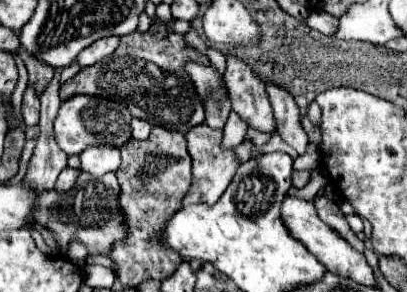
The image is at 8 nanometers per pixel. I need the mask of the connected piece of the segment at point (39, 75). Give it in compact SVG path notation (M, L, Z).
M18 51L18 55L24 59L26 69L28 69L28 87L32 87L36 91L36 95L40 97L44 93L44 89L48 87L48 83L54 77L54 69L46 67L44 63L38 63L38 59L34 59L32 55L28 55L26 51Z

